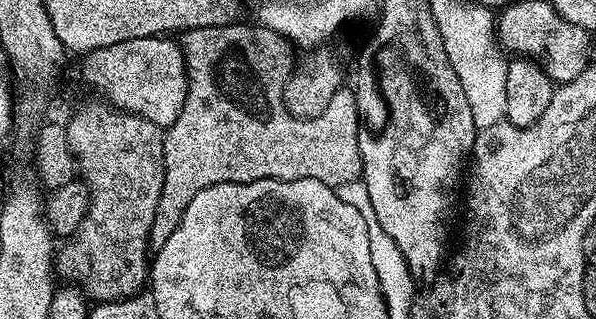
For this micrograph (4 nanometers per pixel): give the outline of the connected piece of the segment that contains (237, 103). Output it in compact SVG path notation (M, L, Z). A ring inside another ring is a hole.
M247 23L205 26L182 33L181 47L187 63L187 97L185 106L181 106L181 114L177 114L177 122L163 133L163 185L149 237L152 245L163 244L165 238L177 230L189 202L209 186L313 178L336 188L338 184L353 182L363 175L359 111L354 91L340 90L333 94L329 106L319 116L308 120L293 116L283 97L284 84L297 63L293 45L273 30Z

